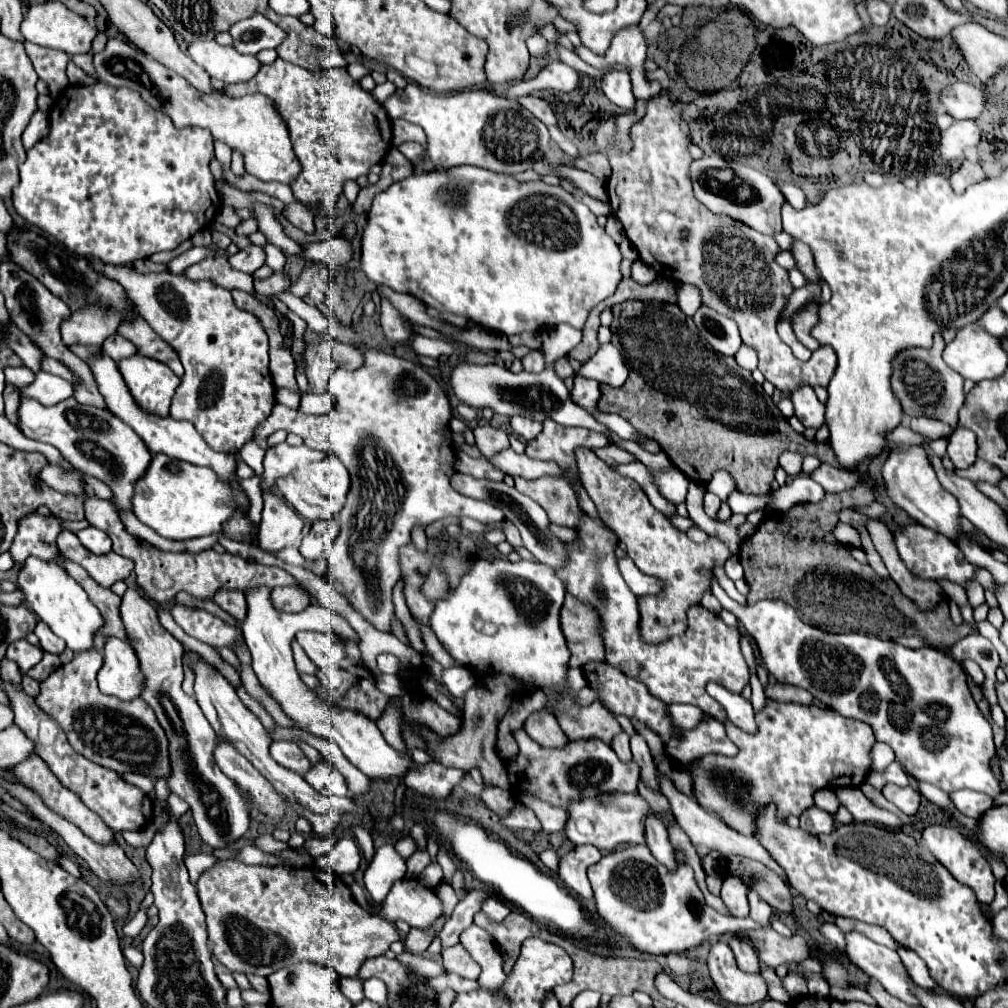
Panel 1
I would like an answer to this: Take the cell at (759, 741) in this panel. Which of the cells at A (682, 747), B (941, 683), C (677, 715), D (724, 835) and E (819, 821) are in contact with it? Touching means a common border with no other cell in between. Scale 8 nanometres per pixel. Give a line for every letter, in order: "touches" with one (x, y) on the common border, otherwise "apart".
A: touches (718, 752)
B: touches (849, 717)
C: apart
D: touches (720, 819)
E: touches (806, 809)

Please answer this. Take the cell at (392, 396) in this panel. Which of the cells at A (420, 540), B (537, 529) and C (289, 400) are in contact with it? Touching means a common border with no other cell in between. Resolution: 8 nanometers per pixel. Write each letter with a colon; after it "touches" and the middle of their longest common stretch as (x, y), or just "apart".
A: touches (413, 527)
B: touches (475, 498)
C: touches (286, 405)

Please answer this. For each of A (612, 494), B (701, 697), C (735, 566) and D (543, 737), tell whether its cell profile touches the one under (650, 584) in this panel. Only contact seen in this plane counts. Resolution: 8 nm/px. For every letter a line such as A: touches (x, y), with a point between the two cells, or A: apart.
A: touches (648, 575)
B: touches (625, 581)
C: apart
D: apart

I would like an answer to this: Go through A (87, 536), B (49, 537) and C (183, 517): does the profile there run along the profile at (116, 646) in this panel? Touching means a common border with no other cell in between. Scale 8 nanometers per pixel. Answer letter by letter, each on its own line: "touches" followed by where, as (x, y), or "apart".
A: apart
B: apart
C: apart

